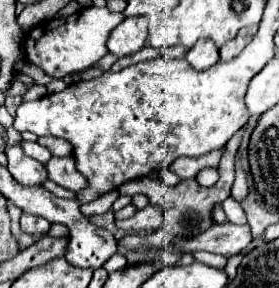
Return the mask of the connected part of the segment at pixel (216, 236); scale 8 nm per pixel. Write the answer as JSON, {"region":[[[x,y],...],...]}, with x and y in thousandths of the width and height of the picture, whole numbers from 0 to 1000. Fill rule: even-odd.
{"region":[[[828,771],[763,778],[749,799],[692,819],[692,826],[627,826],[620,847],[649,875],[771,875],[806,896],[857,882],[900,840],[892,785],[849,785]]]}

